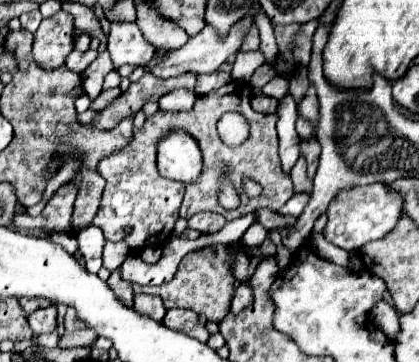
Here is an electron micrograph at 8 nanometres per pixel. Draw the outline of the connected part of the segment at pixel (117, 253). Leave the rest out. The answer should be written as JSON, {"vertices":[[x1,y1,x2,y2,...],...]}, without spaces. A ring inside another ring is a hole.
{"vertices":[[122,239,122,241,116,241,116,243,106,243,104,245,104,253,102,253,102,259,104,259,104,267,114,271,118,265,122,265,122,261,130,255,130,247,128,243]]}

